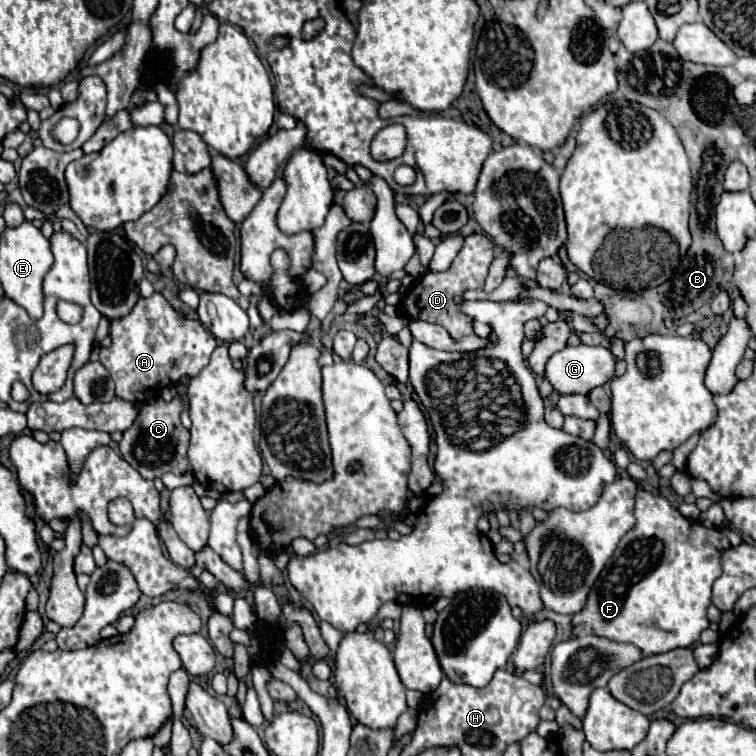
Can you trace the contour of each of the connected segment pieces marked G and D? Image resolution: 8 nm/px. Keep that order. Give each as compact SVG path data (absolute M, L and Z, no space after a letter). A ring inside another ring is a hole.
M566 346L564 350L556 352L546 364L546 378L552 382L558 394L588 394L592 388L606 384L614 378L618 358L604 346Z
M482 234L468 236L464 240L462 250L454 258L450 270L446 270L446 272L430 272L430 274L418 278L414 288L410 292L406 292L404 302L402 302L404 314L414 318L414 320L426 320L426 322L440 324L454 338L462 338L462 336L470 334L472 332L472 318L468 318L468 316L464 316L460 312L462 292L484 286L484 280L488 276L488 268L490 268L492 260L494 260L494 246L492 246L490 238L486 238ZM408 294L410 294L412 302L408 302ZM414 300L416 300L416 304L414 304Z

